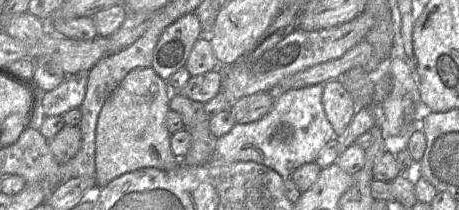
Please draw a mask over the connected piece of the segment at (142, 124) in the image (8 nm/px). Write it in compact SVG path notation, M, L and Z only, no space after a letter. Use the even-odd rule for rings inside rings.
M150 66L130 71L107 98L96 127L97 188L103 188L116 177L140 168L154 167L168 171L180 163L180 159L171 150L172 135L165 123L172 92L167 82Z

